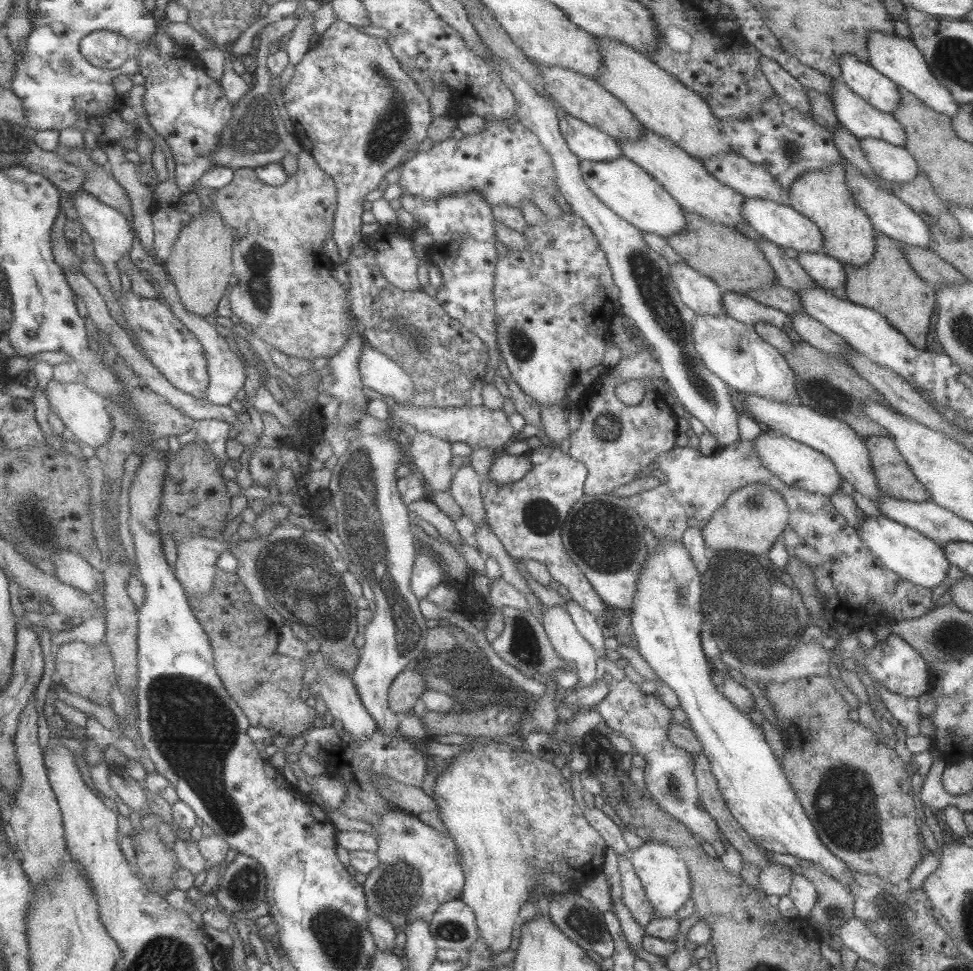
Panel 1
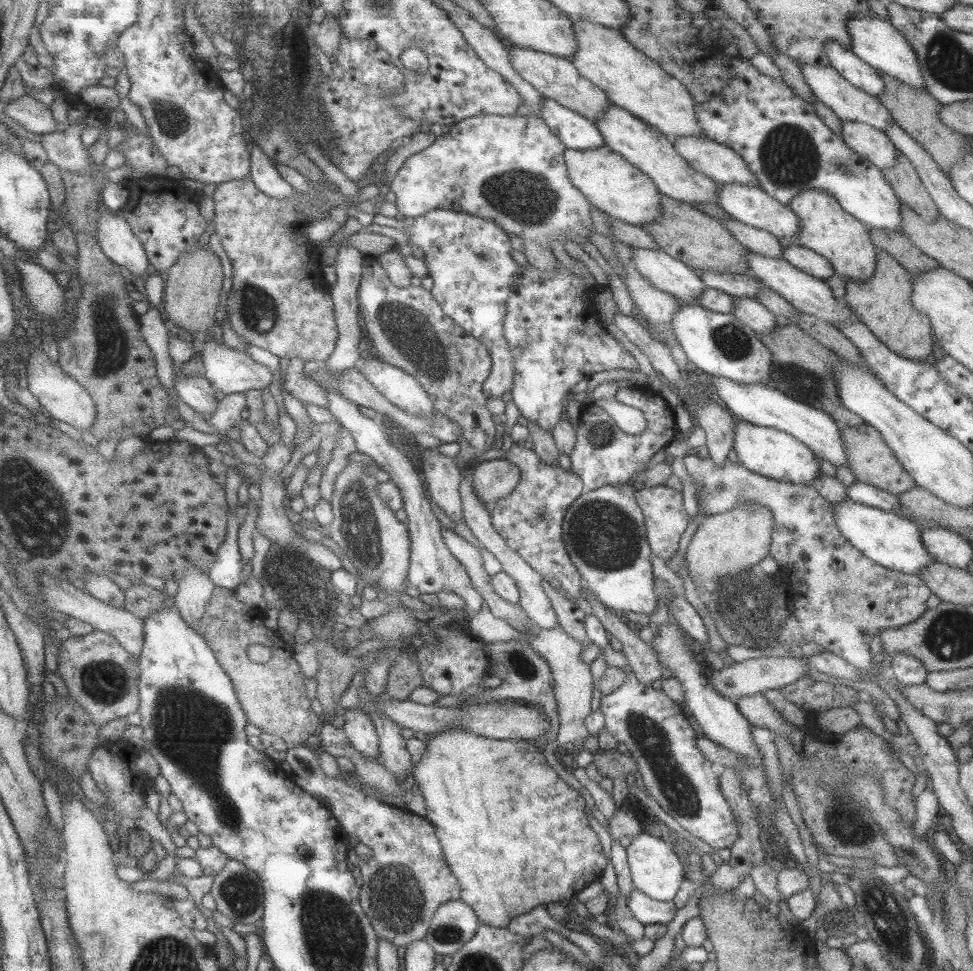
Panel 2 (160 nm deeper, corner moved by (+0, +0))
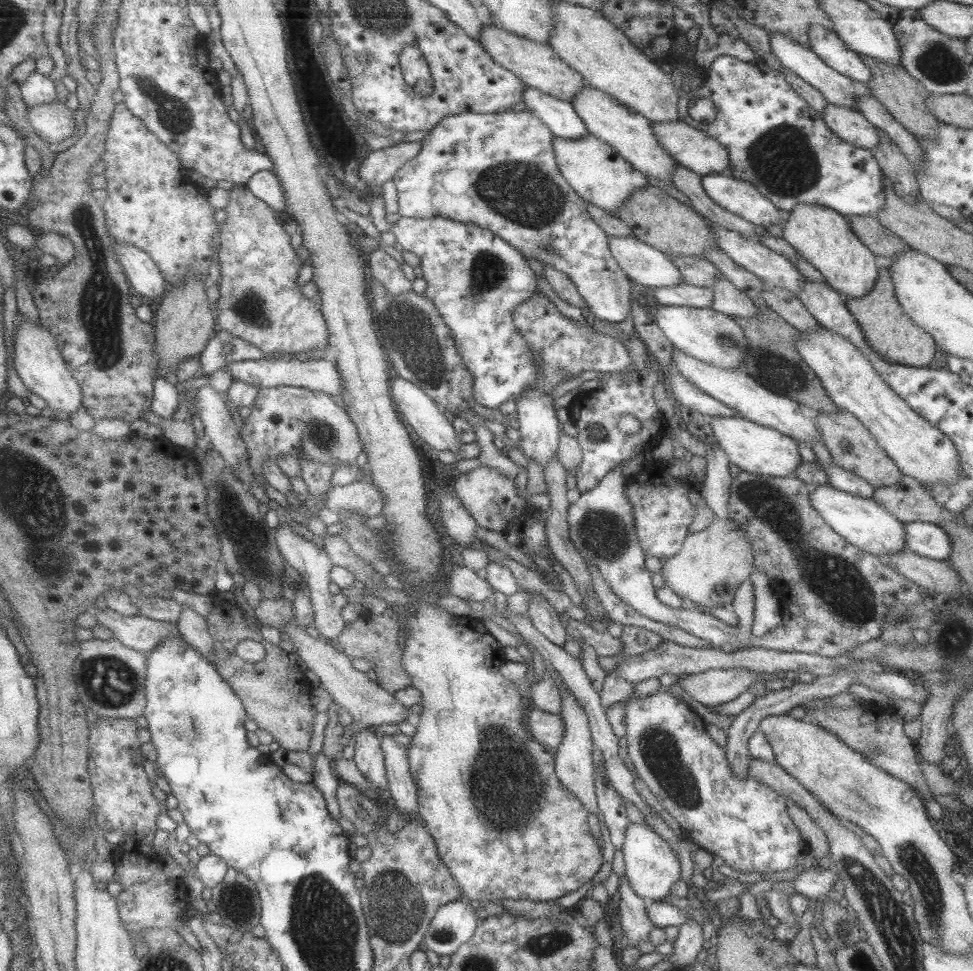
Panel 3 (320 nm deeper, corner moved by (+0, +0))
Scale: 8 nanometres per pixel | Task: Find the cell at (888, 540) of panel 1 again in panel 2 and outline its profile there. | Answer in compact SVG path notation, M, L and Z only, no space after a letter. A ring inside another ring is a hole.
M848 499L843 502L835 502L832 506L835 527L839 529L839 533L847 539L851 546L854 546L873 563L908 575L923 572L923 568L927 564L931 566L933 559L927 555L925 546L921 543L921 532L914 522L893 514L893 512L863 506Z

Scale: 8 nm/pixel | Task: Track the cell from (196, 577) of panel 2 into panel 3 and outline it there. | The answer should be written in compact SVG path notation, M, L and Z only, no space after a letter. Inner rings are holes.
M183 605L183 608L181 620L178 622L183 639L213 663L213 640L208 634L206 620L201 618L192 607Z

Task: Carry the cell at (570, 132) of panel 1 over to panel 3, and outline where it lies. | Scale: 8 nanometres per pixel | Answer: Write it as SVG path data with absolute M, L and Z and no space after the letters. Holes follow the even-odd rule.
M535 88L523 90L525 110L536 116L552 132L552 136L577 140L587 129L569 101L544 94Z

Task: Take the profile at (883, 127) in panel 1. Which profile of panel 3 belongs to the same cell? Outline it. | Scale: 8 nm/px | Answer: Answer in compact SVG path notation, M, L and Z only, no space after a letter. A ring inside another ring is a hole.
M770 34L770 38L769 47L771 47L771 53L773 53L780 64L783 65L784 68L791 70L791 73L799 76L806 84L813 86L815 90L825 97L827 103L857 111L856 100L859 97L871 95L866 84L838 74L819 59L809 48L791 42L785 38L783 34Z

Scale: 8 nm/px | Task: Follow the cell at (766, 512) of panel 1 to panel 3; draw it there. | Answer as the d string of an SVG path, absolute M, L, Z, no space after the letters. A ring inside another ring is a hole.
M713 518L711 524L700 532L689 533L683 541L679 553L667 558L660 569L660 576L664 585L683 600L690 600L696 608L715 608L731 605L735 590L739 588L741 582L748 580L753 572L753 555L749 546L749 530L741 528L733 520L721 521Z

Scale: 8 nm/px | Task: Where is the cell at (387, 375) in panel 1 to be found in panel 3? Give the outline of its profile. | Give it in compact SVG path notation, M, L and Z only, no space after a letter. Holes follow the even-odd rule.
M393 375L390 381L390 395L394 409L398 412L403 424L416 432L417 438L426 450L431 450L433 453L439 450L449 450L456 457L459 456L459 446L462 443L457 439L451 423L443 416L441 407L423 390L411 381Z

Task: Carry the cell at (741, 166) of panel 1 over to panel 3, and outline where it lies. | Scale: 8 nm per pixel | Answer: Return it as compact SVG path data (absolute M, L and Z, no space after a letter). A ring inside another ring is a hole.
M681 120L667 122L651 122L651 130L659 143L659 147L678 162L699 176L711 173L729 174L727 149L702 130L688 125Z

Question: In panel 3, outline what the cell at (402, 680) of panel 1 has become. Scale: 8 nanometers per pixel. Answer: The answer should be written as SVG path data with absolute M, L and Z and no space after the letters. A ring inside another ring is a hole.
M394 608L385 609L381 614L363 611L357 618L347 623L335 639L329 640L329 644L350 660L353 658L368 660L376 674L376 683L383 690L394 693L396 690L410 686L410 678L405 674L400 659L403 648L399 648L397 642L397 634L401 626L402 615Z

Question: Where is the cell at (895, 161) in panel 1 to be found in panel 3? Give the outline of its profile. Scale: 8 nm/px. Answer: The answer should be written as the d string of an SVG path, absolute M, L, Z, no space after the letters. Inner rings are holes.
M827 103L820 117L831 132L851 146L870 151L879 142L876 128L859 111Z

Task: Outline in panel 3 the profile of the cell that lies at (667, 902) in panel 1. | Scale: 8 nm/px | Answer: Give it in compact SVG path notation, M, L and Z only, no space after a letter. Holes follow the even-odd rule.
M629 823L625 829L621 848L624 860L624 875L633 892L646 901L661 900L669 894L671 885L679 879L679 861L670 846L647 825Z

